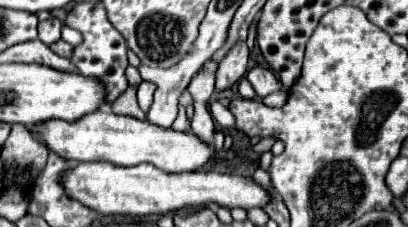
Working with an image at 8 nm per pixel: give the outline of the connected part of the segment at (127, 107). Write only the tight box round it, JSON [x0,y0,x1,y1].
[111,87,145,121]

